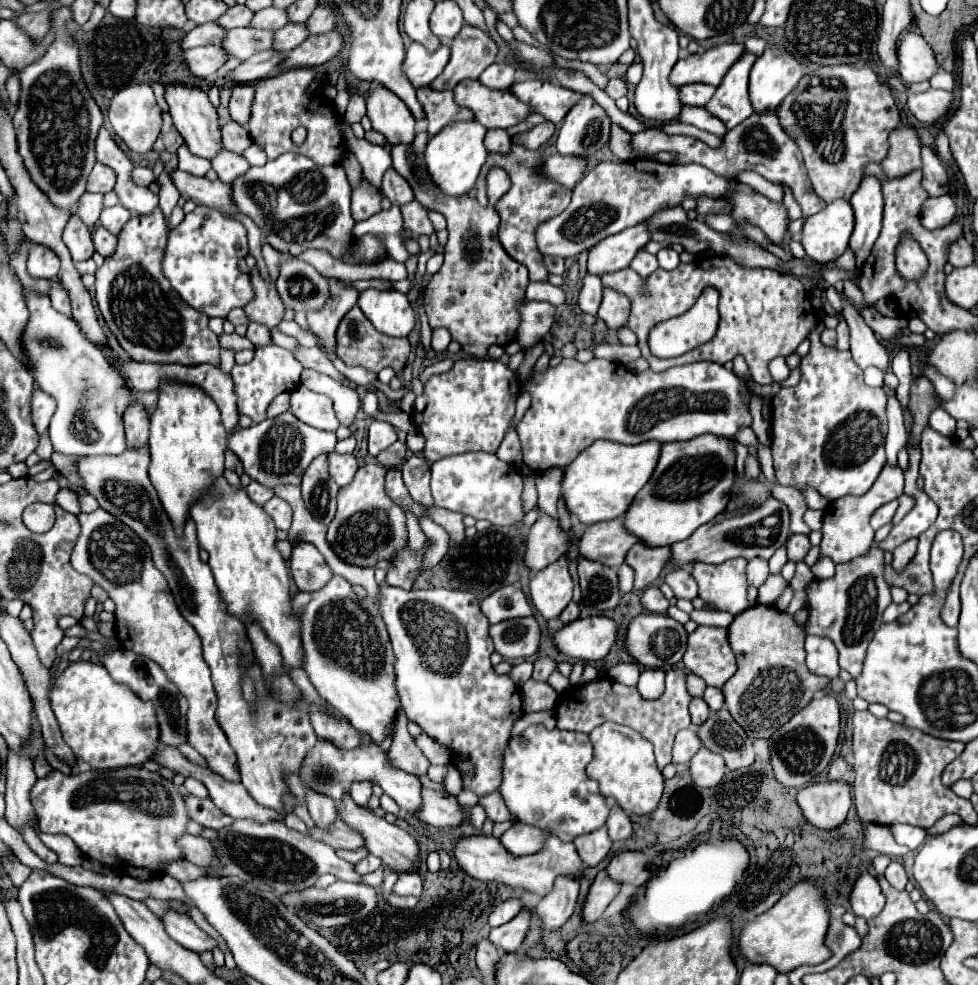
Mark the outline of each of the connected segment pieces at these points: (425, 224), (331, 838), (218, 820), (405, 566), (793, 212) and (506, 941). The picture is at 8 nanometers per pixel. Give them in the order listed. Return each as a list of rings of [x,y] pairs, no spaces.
[[[417,201],[409,203],[409,207],[401,207],[403,213],[403,221],[405,221],[405,229],[409,229],[415,235],[433,235],[435,229],[427,217],[425,207],[421,207]]]
[[[335,821],[335,825],[329,829],[329,833],[321,831],[321,829],[311,829],[311,837],[321,839],[325,843],[329,843],[335,849],[361,849],[365,847],[365,839],[359,831],[353,831],[353,827],[349,827],[345,821]]]
[[[183,795],[185,807],[187,807],[187,815],[191,821],[201,823],[203,827],[225,827],[229,823],[233,823],[233,819],[225,813],[221,813],[211,799],[197,799],[193,795]]]
[[[403,549],[401,555],[395,555],[395,559],[393,559],[395,569],[391,569],[387,573],[385,583],[391,585],[391,587],[401,587],[401,589],[409,591],[413,587],[413,581],[417,577],[417,573],[419,573],[421,555],[423,555],[423,551],[411,553],[409,549]]]
[[[785,189],[783,205],[785,205],[785,209],[787,209],[787,213],[789,213],[789,219],[791,219],[791,221],[795,221],[795,219],[799,219],[799,217],[801,217],[801,209],[799,209],[797,201],[793,199],[793,195],[791,195],[791,191],[789,191],[789,189]]]
[[[523,909],[517,917],[513,917],[509,923],[497,927],[497,929],[491,929],[489,933],[489,941],[499,949],[499,951],[505,951],[505,953],[513,953],[513,951],[519,951],[525,937],[527,937],[527,931],[529,931],[529,925],[531,925],[531,911]]]

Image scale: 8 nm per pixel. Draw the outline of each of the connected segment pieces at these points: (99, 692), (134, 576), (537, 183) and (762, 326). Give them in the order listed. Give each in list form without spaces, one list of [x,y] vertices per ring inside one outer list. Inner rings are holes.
[[[91,661],[71,663],[53,683],[49,693],[51,709],[57,717],[63,741],[73,749],[75,757],[83,763],[89,763],[93,769],[121,769],[137,767],[153,755],[153,747],[159,745],[159,729],[155,721],[155,709],[151,703],[141,701],[133,691],[115,683],[103,665]]]
[[[103,509],[93,511],[93,513],[79,513],[77,519],[81,523],[81,533],[77,537],[77,543],[75,543],[75,549],[73,549],[73,555],[71,555],[71,565],[77,567],[79,573],[89,575],[93,579],[93,583],[103,587],[109,593],[109,597],[113,599],[113,603],[115,603],[115,627],[117,627],[119,643],[125,649],[129,649],[137,655],[145,655],[145,657],[153,659],[155,663],[159,663],[163,667],[163,671],[169,675],[169,679],[173,679],[173,683],[177,683],[179,691],[189,701],[189,711],[187,711],[187,739],[189,739],[189,745],[193,745],[203,755],[209,769],[213,769],[215,773],[219,773],[227,781],[239,781],[237,759],[233,755],[233,747],[225,739],[225,733],[221,731],[221,727],[215,719],[217,695],[215,695],[215,689],[213,689],[213,683],[211,683],[211,671],[209,671],[209,667],[203,659],[201,639],[199,639],[197,631],[193,629],[193,625],[187,623],[187,619],[177,609],[175,599],[171,595],[171,589],[167,585],[167,579],[153,565],[149,545],[133,529],[129,529],[125,523],[121,523],[119,519],[115,519],[113,515],[109,515]]]
[[[519,145],[511,147],[511,155],[489,155],[485,169],[481,169],[481,179],[477,179],[477,199],[481,205],[487,205],[487,173],[493,167],[501,167],[511,177],[511,189],[495,203],[495,209],[501,217],[499,225],[499,241],[505,247],[505,251],[519,263],[523,263],[529,269],[531,281],[547,281],[547,269],[543,267],[543,255],[537,251],[535,243],[535,229],[537,223],[551,219],[553,215],[559,215],[571,199],[571,191],[565,187],[559,187],[559,183],[553,183],[549,179],[543,179],[539,175],[541,165],[541,153],[539,151],[527,151]]]
[[[707,257],[693,263],[681,263],[673,271],[657,269],[653,271],[641,287],[641,275],[635,273],[631,267],[621,269],[613,275],[601,275],[603,287],[613,287],[625,293],[631,299],[631,315],[629,315],[629,329],[637,335],[637,345],[641,355],[649,361],[653,371],[665,371],[675,365],[693,363],[697,359],[713,359],[715,363],[733,361],[737,355],[743,355],[755,383],[759,385],[773,385],[773,377],[769,373],[769,361],[775,357],[787,357],[795,353],[799,343],[809,335],[809,331],[817,323],[817,311],[811,305],[809,293],[805,285],[795,275],[781,275],[775,269],[757,269],[745,271],[743,267],[731,265],[731,259],[725,257]],[[713,285],[721,291],[719,303],[719,327],[715,337],[709,343],[703,343],[689,353],[673,359],[657,359],[647,349],[647,335],[651,327],[657,323],[687,313],[701,291]]]

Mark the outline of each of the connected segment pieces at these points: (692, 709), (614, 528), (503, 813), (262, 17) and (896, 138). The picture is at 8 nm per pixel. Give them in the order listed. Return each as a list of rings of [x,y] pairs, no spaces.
[[[695,697],[695,699],[691,701],[691,705],[689,705],[689,713],[691,713],[691,721],[693,721],[693,725],[699,727],[699,725],[707,719],[707,715],[709,715],[709,707],[707,707],[707,703],[705,703],[703,699]]]
[[[617,517],[589,525],[579,539],[579,553],[587,559],[599,559],[609,567],[619,567],[637,541],[639,539],[625,529],[623,517]]]
[[[495,791],[493,795],[487,795],[485,799],[479,799],[479,803],[485,807],[487,819],[491,819],[493,823],[503,823],[503,821],[513,821],[509,815],[509,809],[505,807],[501,795]]]
[[[267,7],[267,9],[261,9],[261,11],[255,13],[251,27],[257,27],[257,29],[273,29],[273,31],[277,31],[277,29],[281,29],[285,23],[289,23],[287,9]]]
[[[899,123],[889,133],[889,151],[887,157],[881,161],[881,169],[885,177],[897,179],[921,169],[919,149],[921,149],[921,141],[917,129],[907,123]]]

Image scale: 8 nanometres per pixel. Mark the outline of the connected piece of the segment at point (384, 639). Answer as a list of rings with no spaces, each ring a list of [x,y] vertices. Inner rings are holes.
[[[333,577],[325,589],[317,593],[297,593],[291,599],[293,613],[301,619],[301,639],[303,639],[303,651],[305,651],[305,673],[309,675],[309,681],[317,689],[317,693],[333,707],[337,709],[345,719],[353,723],[359,731],[367,733],[373,741],[381,743],[387,735],[395,733],[395,721],[399,715],[399,695],[395,687],[395,655],[391,651],[389,633],[385,627],[385,621],[381,617],[379,607],[371,599],[361,599],[351,589],[351,583]]]

